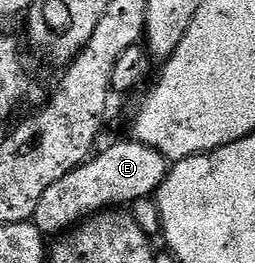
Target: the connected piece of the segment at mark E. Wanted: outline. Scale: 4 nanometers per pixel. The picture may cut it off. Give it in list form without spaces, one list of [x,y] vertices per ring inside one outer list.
[[[132,138],[121,140],[100,152],[101,149],[85,163],[71,170],[71,174],[59,178],[59,182],[53,186],[47,186],[43,198],[39,198],[39,206],[35,206],[32,219],[42,234],[64,233],[90,214],[114,206],[129,206],[139,198],[153,196],[165,181],[171,167],[170,161],[163,154]]]

